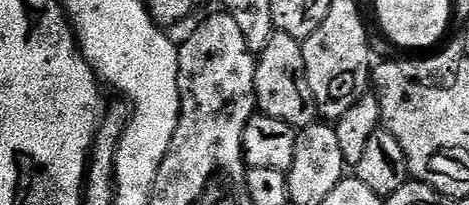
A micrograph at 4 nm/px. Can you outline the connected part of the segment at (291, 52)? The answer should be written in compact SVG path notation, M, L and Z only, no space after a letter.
M275 32L271 40L256 55L255 96L257 110L271 116L275 120L283 120L283 124L292 126L300 132L313 122L318 121L317 102L313 99L311 88L307 84L307 72L303 64L303 48L296 38Z

